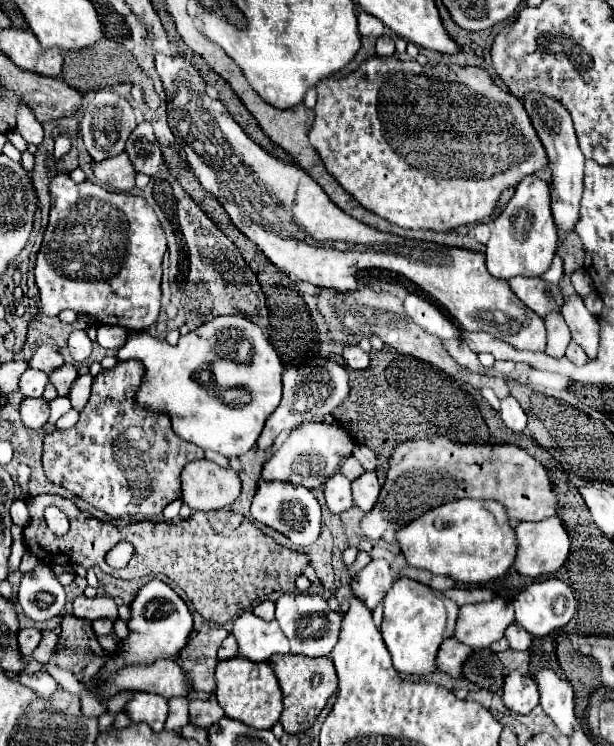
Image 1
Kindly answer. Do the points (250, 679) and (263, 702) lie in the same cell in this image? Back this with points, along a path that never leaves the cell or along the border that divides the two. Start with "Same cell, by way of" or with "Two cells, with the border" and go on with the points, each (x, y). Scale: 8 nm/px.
Same cell, by way of (253, 692)

